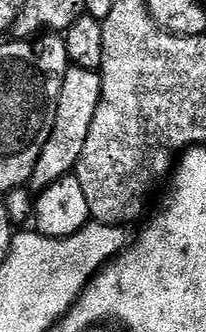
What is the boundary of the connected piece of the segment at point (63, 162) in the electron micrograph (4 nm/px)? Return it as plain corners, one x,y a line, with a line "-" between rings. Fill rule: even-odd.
70,67
65,73
65,81
59,94
57,117
55,126
51,130
51,138
47,138
47,146
43,146
43,154
39,154
39,162
35,162
31,181
34,189
40,190
51,186
59,178
70,175
76,169
83,154
83,142
87,142
87,130
91,130
91,118
95,118
95,110
100,101
100,75
92,68

